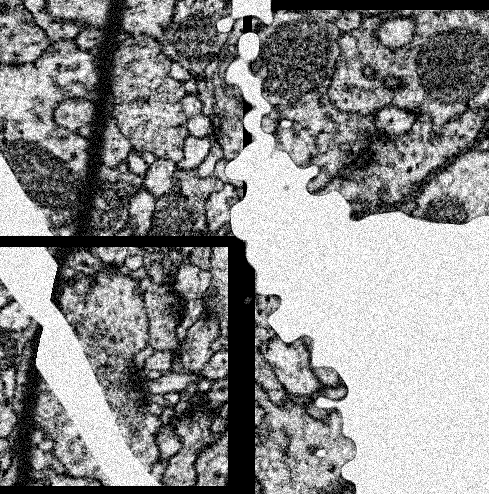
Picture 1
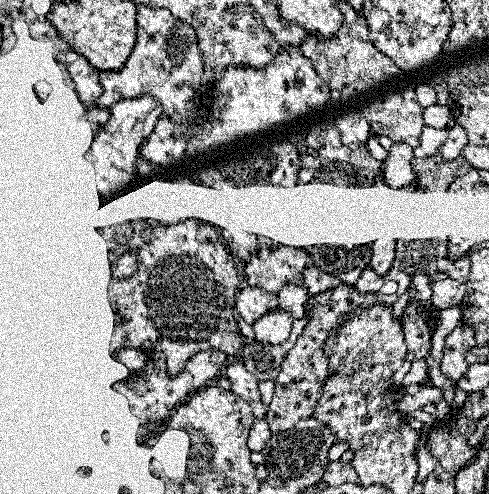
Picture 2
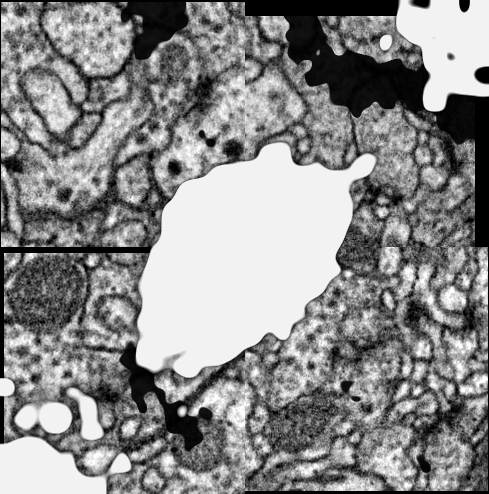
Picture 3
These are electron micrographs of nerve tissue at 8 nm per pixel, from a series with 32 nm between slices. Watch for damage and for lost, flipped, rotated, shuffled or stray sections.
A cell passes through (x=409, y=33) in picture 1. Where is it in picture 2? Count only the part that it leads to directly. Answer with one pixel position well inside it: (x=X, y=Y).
(x=127, y=265)

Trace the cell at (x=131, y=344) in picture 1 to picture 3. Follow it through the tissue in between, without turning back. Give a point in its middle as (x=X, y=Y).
(x=366, y=368)

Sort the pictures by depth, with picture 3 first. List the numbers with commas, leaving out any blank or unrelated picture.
3, 2, 1

